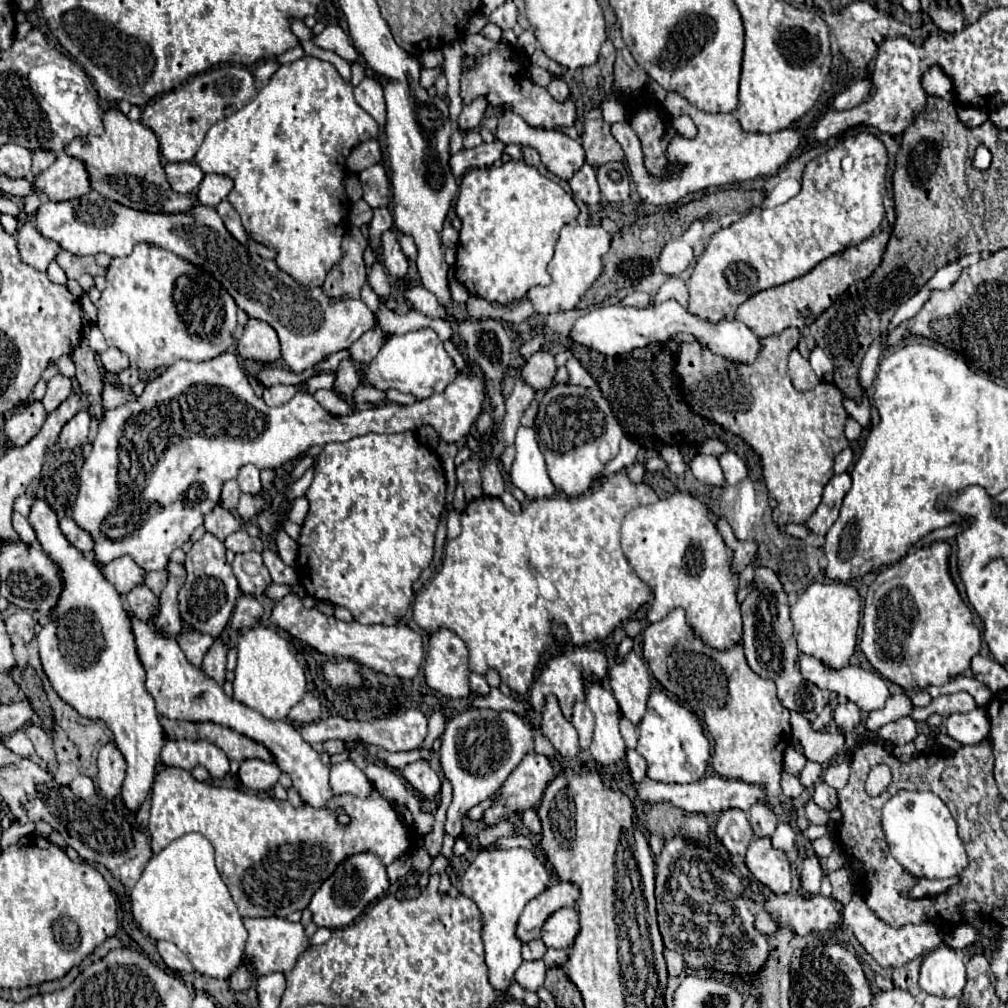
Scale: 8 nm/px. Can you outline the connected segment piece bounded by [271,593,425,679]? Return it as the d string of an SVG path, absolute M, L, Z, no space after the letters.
M297 593L285 595L271 611L271 623L285 629L291 637L297 637L299 641L311 645L319 653L327 657L345 657L353 659L365 667L371 667L379 673L401 677L401 679L413 679L423 663L423 641L421 637L407 625L361 625L357 621L343 623L335 617L327 617L321 611L305 609L301 603L301 597Z

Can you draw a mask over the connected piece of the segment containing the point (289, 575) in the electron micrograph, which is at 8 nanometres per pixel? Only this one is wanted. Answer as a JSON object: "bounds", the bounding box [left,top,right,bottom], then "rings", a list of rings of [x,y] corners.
{"bounds":[263,549,297,587],"rings":[[[269,549],[263,551],[263,563],[265,563],[265,567],[269,569],[271,579],[273,579],[275,583],[281,583],[281,585],[287,585],[287,587],[293,587],[293,585],[297,583],[297,573],[295,573],[295,569],[289,567],[289,565],[285,565],[275,551],[269,551]]]}

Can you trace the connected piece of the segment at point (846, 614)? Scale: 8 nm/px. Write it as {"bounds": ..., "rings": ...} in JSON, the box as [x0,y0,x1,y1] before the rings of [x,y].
{"bounds":[791,583,861,667],"rings":[[[811,583],[805,593],[791,605],[791,619],[795,625],[795,639],[799,651],[813,655],[829,667],[845,667],[857,645],[857,627],[861,613],[861,597],[853,585],[847,583]]]}

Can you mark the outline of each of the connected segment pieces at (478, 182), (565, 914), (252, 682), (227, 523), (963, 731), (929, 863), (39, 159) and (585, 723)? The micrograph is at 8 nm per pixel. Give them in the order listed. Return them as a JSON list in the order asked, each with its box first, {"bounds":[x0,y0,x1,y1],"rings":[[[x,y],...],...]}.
[{"bounds":[455,161,579,305],"rings":[[[509,161],[497,169],[471,169],[465,173],[459,185],[455,213],[461,219],[455,279],[465,285],[471,295],[479,295],[489,303],[509,305],[513,301],[521,301],[531,287],[551,283],[547,263],[553,257],[553,247],[559,239],[561,227],[577,219],[579,207],[569,193],[565,193],[555,181],[543,177],[535,167],[527,165],[525,161]]]},{"bounds":[541,907,579,951],"rings":[[[561,907],[545,921],[541,941],[553,949],[569,951],[575,935],[579,933],[579,915],[573,907]]]},{"bounds":[235,625,305,721],"rings":[[[257,625],[243,631],[239,637],[239,659],[235,667],[235,699],[255,711],[259,711],[269,721],[287,719],[289,711],[305,695],[305,671],[291,653],[289,643],[273,629]]]},{"bounds":[205,505,241,541],"rings":[[[217,505],[217,507],[205,517],[205,529],[223,541],[227,535],[239,531],[239,529],[241,529],[241,523],[239,523],[239,519],[237,519],[231,511],[227,511],[227,509],[223,509],[221,505]]]},{"bounds":[945,709,989,745],"rings":[[[985,709],[971,713],[953,713],[945,721],[947,735],[963,745],[977,745],[989,735],[989,717]]]},{"bounds":[881,791,969,879],"rings":[[[897,791],[897,795],[883,805],[881,827],[891,857],[917,879],[949,879],[969,865],[949,807],[931,791]]]},{"bounds":[33,149,55,175],"rings":[[[45,149],[33,151],[33,173],[37,175],[37,173],[45,171],[53,161],[55,161],[55,153],[53,151],[45,151]]]},{"bounds":[571,703,593,751],"rings":[[[575,703],[573,705],[573,715],[571,715],[571,723],[579,733],[579,747],[583,751],[589,749],[591,743],[591,735],[593,735],[593,713],[589,711],[589,707],[585,703]]]}]

